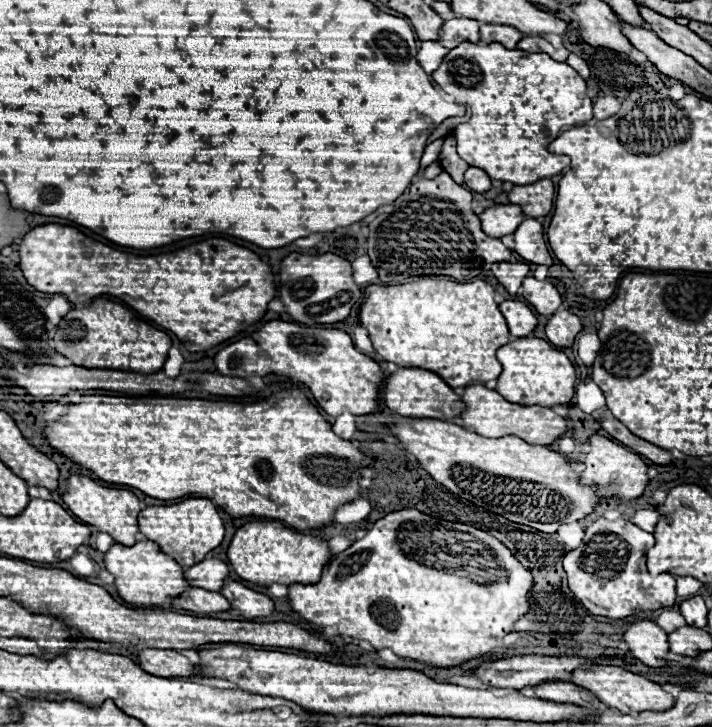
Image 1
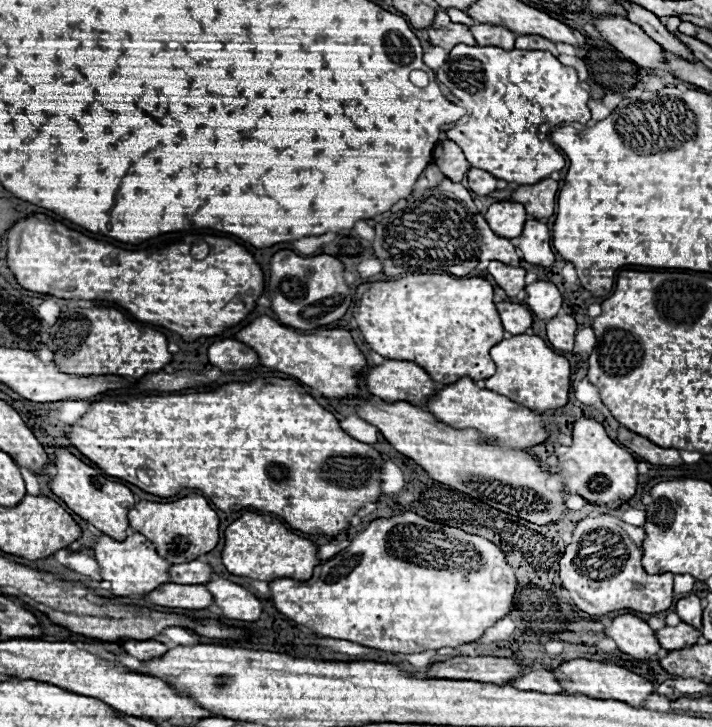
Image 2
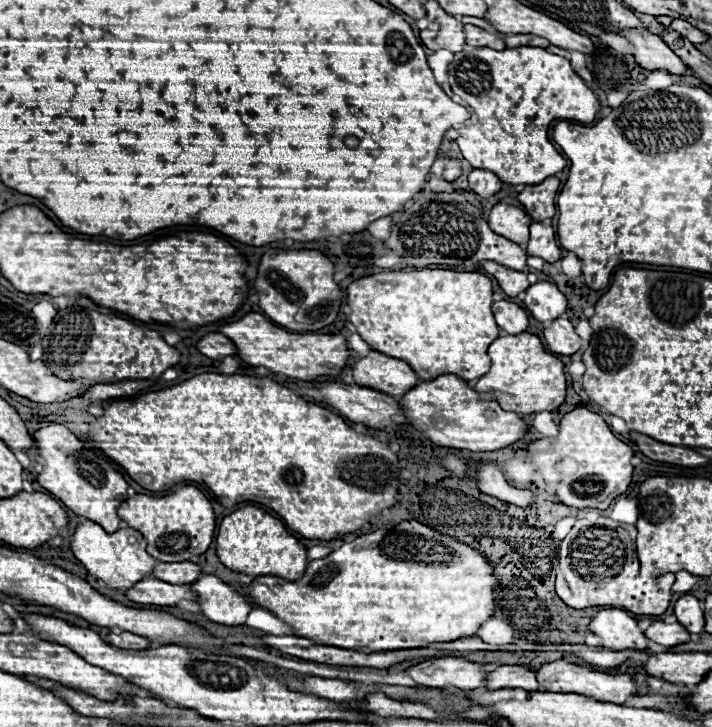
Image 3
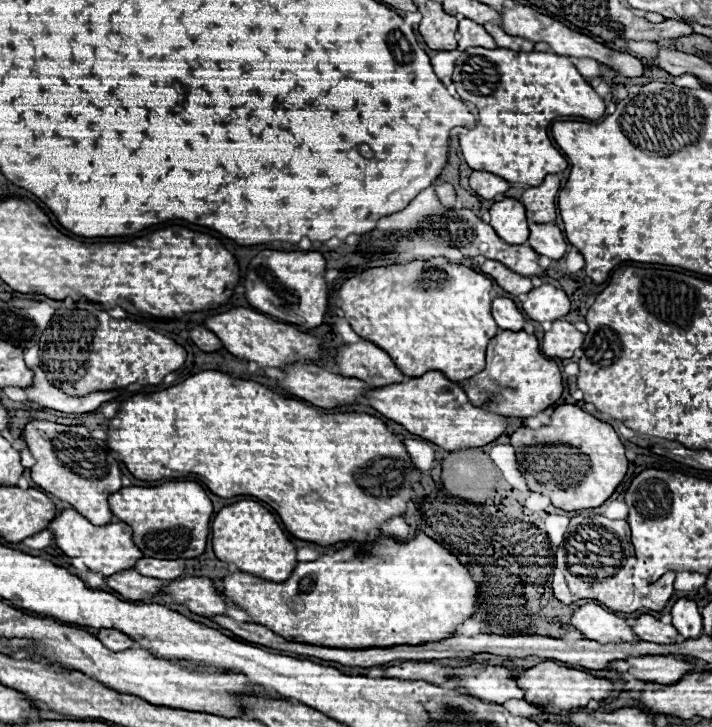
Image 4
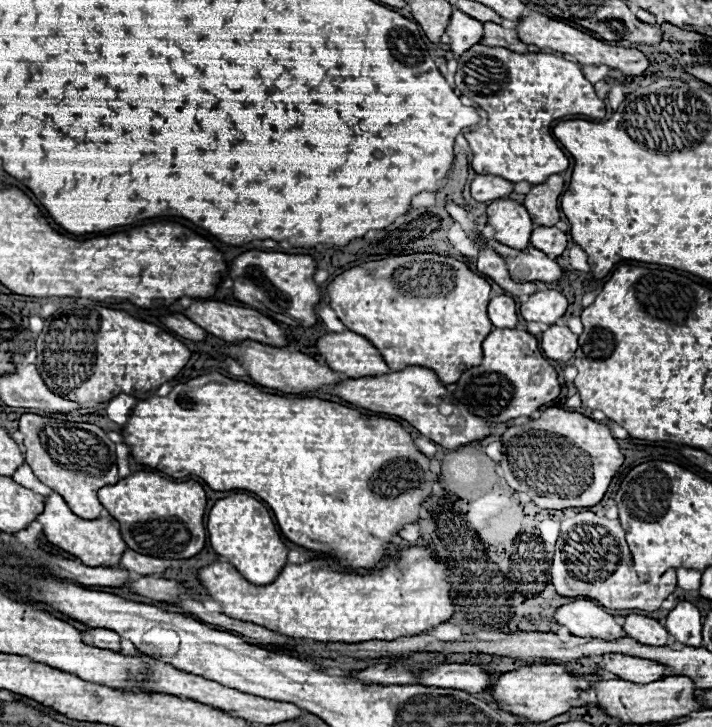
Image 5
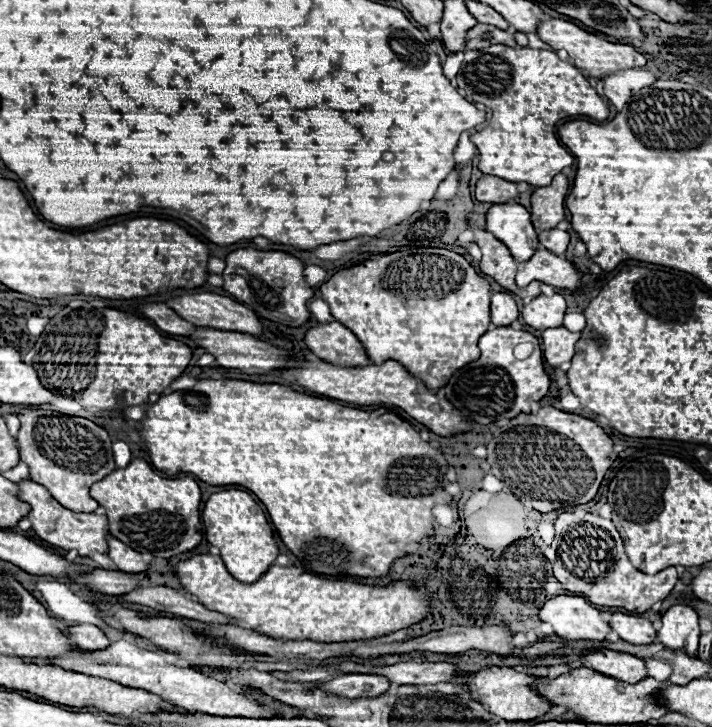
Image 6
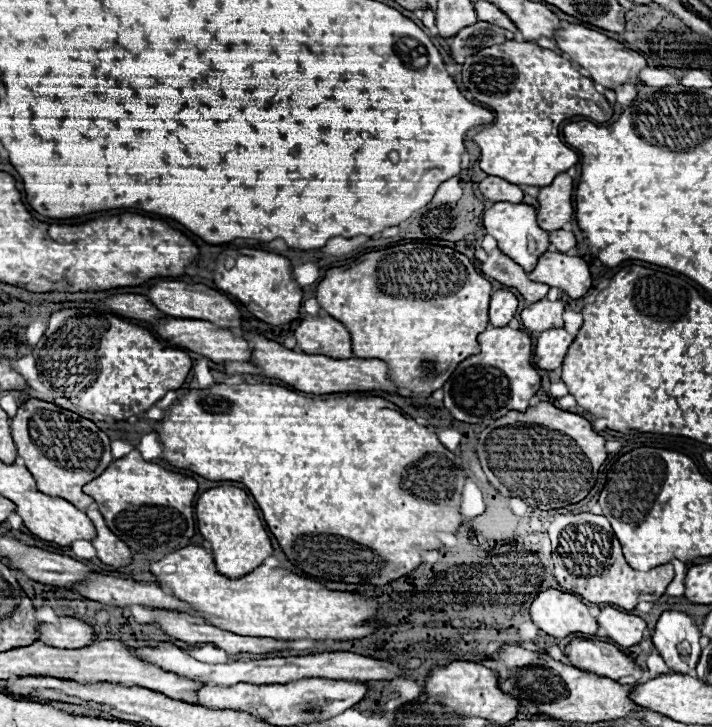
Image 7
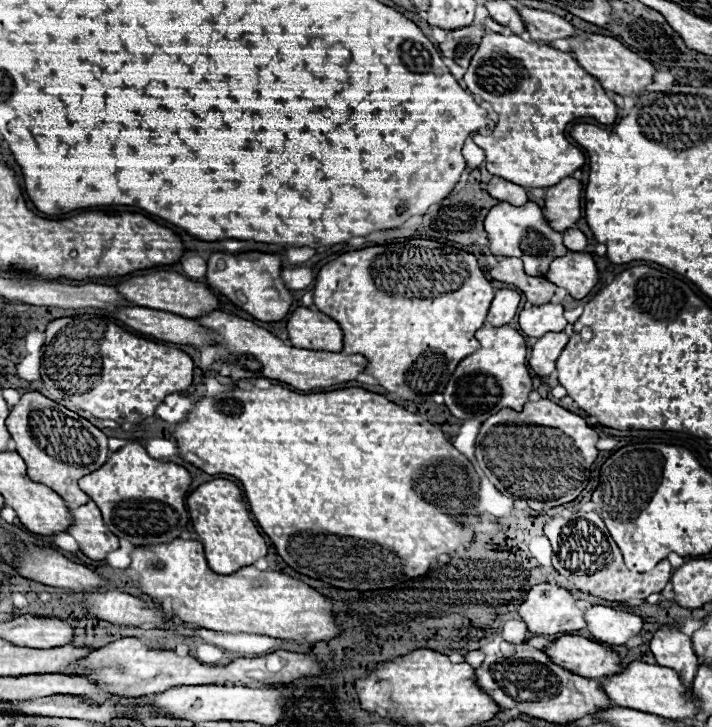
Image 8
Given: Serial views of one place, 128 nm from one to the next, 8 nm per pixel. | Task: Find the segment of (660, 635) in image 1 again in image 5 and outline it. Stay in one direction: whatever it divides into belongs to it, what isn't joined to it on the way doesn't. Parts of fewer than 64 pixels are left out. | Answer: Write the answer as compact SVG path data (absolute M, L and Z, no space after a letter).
M580 598L556 608L554 622L568 628L570 634L582 638L602 638L602 640L618 640L624 638L622 626L614 620L612 614L604 612L592 600Z

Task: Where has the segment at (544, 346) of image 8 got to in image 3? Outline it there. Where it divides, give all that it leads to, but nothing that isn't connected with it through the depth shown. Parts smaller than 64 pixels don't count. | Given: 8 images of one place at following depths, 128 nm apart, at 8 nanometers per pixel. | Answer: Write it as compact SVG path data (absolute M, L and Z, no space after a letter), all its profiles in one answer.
M556 318L550 328L544 330L546 346L552 354L572 356L580 348L580 336L574 332L574 326L566 318Z

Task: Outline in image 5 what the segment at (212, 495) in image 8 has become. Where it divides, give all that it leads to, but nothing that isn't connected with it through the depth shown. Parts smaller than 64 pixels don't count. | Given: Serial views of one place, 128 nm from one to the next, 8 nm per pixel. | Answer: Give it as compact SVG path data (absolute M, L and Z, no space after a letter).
M234 494L216 500L208 512L206 528L214 552L222 554L252 584L262 586L272 582L286 566L288 548L284 546L270 512L266 510L266 506L262 506L262 502L246 494Z

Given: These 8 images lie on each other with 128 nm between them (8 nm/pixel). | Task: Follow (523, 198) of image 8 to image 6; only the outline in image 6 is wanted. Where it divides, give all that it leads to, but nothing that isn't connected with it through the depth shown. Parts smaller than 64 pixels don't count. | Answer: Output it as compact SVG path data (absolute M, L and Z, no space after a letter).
M486 174L476 184L476 200L480 200L480 202L492 202L492 204L512 202L516 196L518 196L516 184L510 184L496 176Z

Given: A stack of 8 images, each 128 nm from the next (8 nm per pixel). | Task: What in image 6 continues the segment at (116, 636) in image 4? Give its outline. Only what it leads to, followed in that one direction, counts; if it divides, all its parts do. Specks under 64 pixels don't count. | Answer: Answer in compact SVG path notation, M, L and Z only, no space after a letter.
M78 624L78 626L68 626L62 630L64 636L72 644L76 644L80 650L96 650L96 648L106 648L110 640L104 636L104 632L94 626L94 624Z

